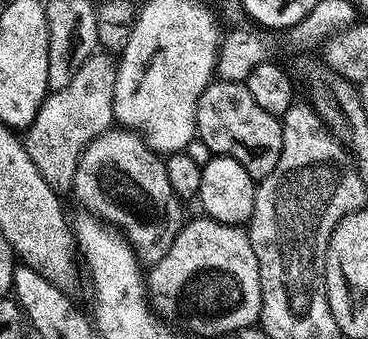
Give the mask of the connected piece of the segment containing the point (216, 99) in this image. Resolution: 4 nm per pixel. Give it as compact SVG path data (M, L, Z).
M213 80L202 92L196 109L196 133L212 150L213 155L233 158L250 172L257 180L270 176L278 156L282 152L281 119L266 112L250 96L247 85L243 82L221 82Z

